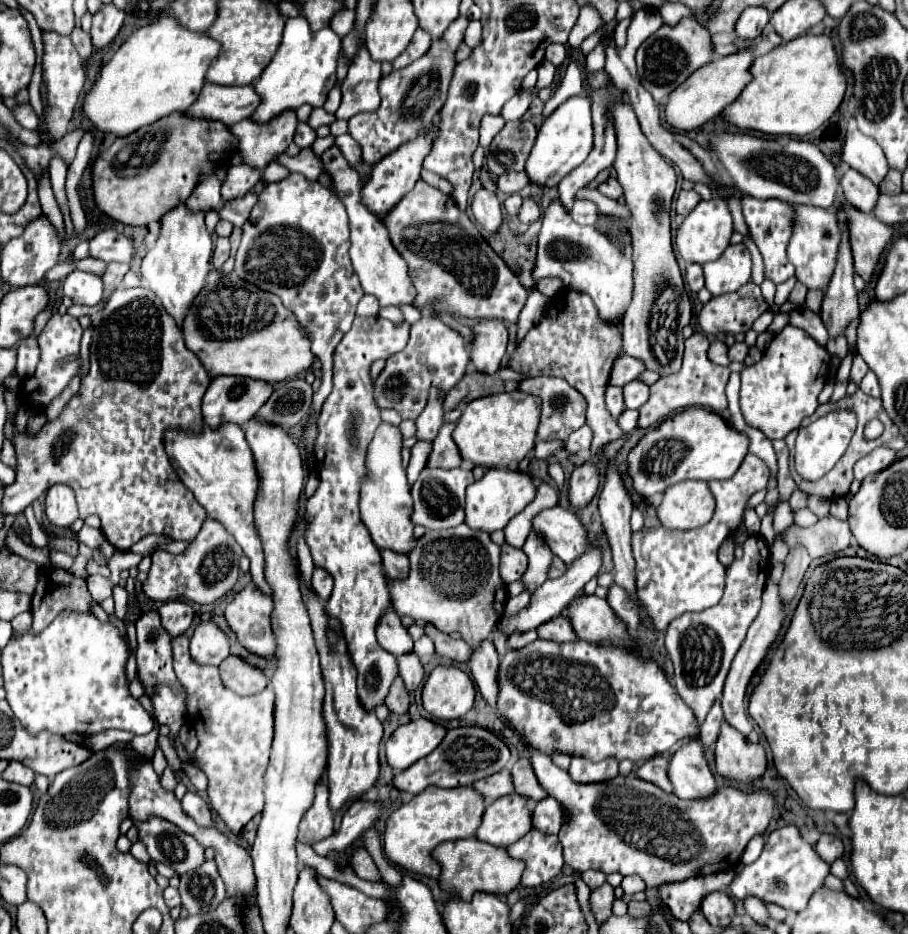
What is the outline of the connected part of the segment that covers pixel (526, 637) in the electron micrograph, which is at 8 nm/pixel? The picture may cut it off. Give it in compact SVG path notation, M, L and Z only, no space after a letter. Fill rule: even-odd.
M525 632L525 634L513 634L509 640L507 640L507 648L511 650L521 650L521 646L527 646L529 642L537 640L537 632Z

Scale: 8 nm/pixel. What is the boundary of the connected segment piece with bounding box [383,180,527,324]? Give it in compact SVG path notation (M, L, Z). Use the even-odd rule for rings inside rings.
M419 180L383 222L389 230L393 246L409 264L409 272L417 288L415 308L435 302L437 310L453 316L499 318L517 324L519 312L527 300L527 288L491 250L467 214L457 210L457 204L449 194L443 194ZM433 224L453 224L453 230L431 232Z

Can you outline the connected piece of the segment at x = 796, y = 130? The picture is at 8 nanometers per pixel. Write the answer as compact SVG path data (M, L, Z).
M799 36L753 60L751 82L723 112L721 118L737 128L771 136L805 136L815 132L839 108L845 94L845 76L829 36Z

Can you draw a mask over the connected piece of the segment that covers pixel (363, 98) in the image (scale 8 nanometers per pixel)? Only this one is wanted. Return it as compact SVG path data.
M365 42L359 46L357 54L351 58L351 66L347 78L343 80L341 92L343 100L337 118L349 120L359 112L373 112L379 108L379 92L377 84L381 80L381 64L369 58L369 50L365 50Z

